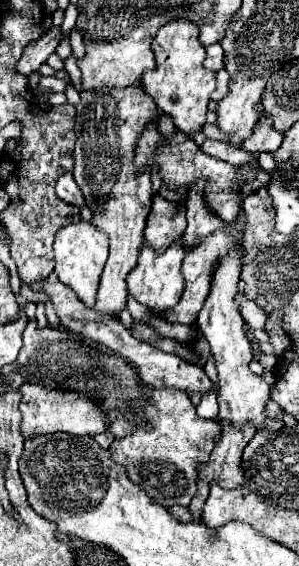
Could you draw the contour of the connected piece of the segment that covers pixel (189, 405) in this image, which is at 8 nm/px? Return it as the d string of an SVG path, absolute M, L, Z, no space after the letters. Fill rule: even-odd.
M27 320L27 326L23 330L23 348L17 356L19 362L19 372L29 384L41 384L41 386L51 386L51 388L63 388L63 390L77 390L77 392L87 392L95 396L103 396L105 406L109 408L109 432L115 434L115 442L111 444L111 460L115 464L123 464L129 478L137 482L155 502L159 502L165 508L171 506L189 506L197 492L197 468L209 460L209 454L221 436L221 424L217 420L205 420L199 418L195 412L193 402L189 396L181 390L175 388L153 388L145 386L145 394L149 394L149 400L145 404L145 398L139 394L139 384L137 384L137 372L127 360L121 356L109 356L99 352L97 348L89 346L79 334L71 334L69 330L59 330L59 328L37 328L35 320Z

